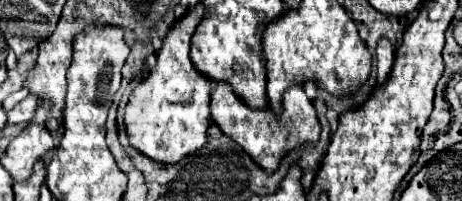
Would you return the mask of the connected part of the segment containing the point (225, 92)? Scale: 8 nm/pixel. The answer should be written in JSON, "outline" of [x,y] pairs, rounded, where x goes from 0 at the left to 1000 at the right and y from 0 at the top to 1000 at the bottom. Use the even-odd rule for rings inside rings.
{"outline":[[[468,403],[459,493],[455,493],[455,552],[459,552],[459,602],[476,622],[485,662],[494,662],[506,701],[515,701],[558,821],[576,831],[576,851],[602,841],[602,811],[615,761],[636,741],[641,721],[671,701],[684,711],[693,682],[693,612],[684,592],[684,542],[675,502],[662,483],[654,423],[636,413],[615,453],[610,483],[610,552],[606,562],[584,562],[584,542],[550,542],[537,532],[489,403]]]}

